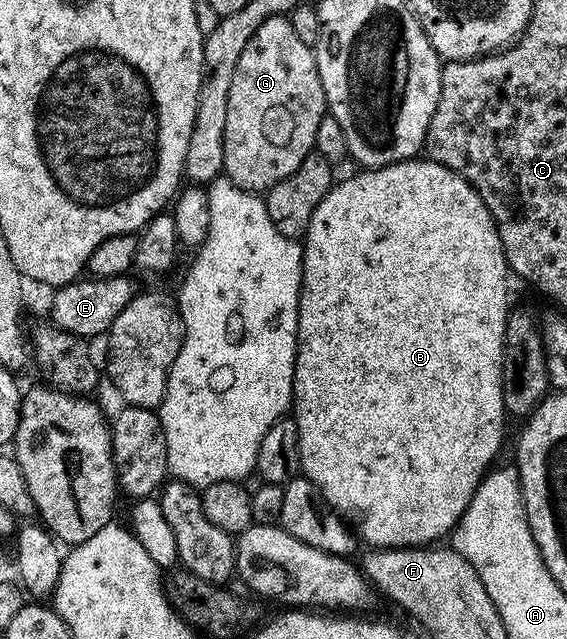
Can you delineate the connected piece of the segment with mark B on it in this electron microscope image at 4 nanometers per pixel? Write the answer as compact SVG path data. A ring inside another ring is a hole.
M423 157L408 159L406 163L394 163L388 167L363 169L352 179L345 179L341 183L336 182L327 191L317 209L313 211L309 229L303 238L303 265L302 285L299 287L299 316L297 317L297 345L295 346L295 372L293 373L293 418L297 425L297 437L299 438L299 469L302 478L316 487L321 497L336 513L342 517L344 523L355 532L360 540L367 542L368 548L376 547L425 547L434 544L442 537L450 536L459 524L459 519L465 513L469 501L473 501L473 493L479 488L479 482L483 480L489 468L496 462L495 454L503 443L503 338L507 328L507 275L509 268L507 258L501 245L501 237L495 228L493 217L489 209L481 201L481 197L464 179L451 169L445 168L440 163L435 163Z

